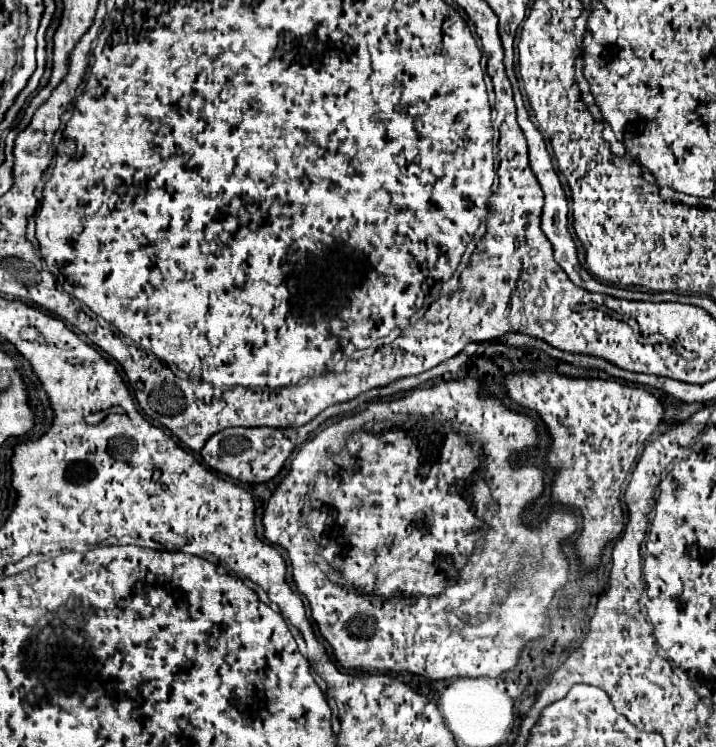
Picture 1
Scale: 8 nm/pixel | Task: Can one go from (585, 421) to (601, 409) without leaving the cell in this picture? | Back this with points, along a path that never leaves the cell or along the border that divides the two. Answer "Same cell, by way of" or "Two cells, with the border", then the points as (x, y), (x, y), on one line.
Same cell, by way of (591, 413)

